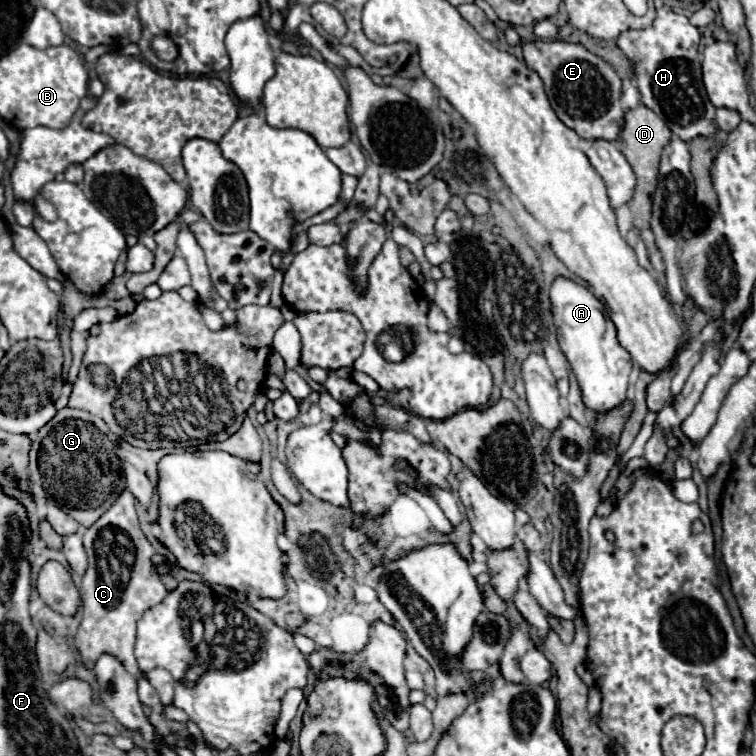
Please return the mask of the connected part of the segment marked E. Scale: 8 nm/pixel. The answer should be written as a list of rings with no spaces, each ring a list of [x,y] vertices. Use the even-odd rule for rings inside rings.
[[[534,40],[522,44],[522,48],[526,66],[542,78],[552,110],[568,128],[584,140],[618,140],[626,114],[620,102],[622,80],[606,60],[592,54],[582,44],[564,40]]]

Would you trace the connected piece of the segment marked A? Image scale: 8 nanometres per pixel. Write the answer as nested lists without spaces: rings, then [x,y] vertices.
[[[566,278],[554,280],[550,288],[550,302],[558,344],[576,374],[584,406],[590,408],[594,414],[618,408],[618,404],[626,400],[632,360],[630,354],[618,344],[616,332],[608,330],[604,304],[586,286],[580,286]]]

